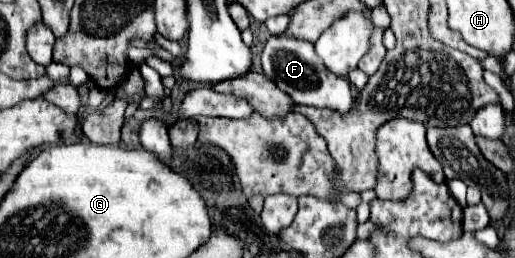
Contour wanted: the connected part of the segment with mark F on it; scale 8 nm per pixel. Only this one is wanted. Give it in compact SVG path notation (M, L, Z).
M285 33L273 35L261 53L261 63L265 77L271 77L271 81L275 81L275 85L279 85L279 89L283 89L293 99L293 103L311 105L317 109L335 109L337 113L349 113L353 105L349 81L327 71L323 61L315 55L313 43L287 37Z

